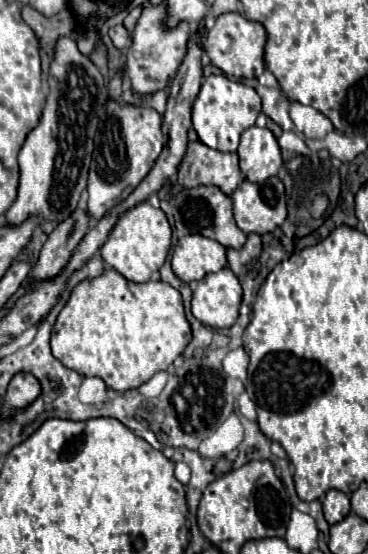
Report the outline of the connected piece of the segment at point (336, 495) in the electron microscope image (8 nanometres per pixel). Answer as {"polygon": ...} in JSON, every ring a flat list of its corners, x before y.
{"polygon":[[328,490,322,500,322,510,324,510,324,518,330,526,338,524,340,520,344,520,350,514,350,498,340,490]]}

